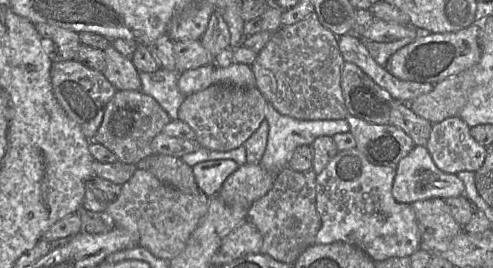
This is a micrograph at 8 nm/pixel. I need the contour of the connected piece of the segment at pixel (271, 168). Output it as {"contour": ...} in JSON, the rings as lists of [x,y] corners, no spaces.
{"contour":[[[266,103],[265,119],[269,125],[267,146],[260,164],[268,172],[277,176],[288,166],[294,150],[302,145],[311,146],[313,141],[319,136],[333,137],[337,133],[349,131],[349,124],[345,119],[337,120],[300,120],[290,116],[280,114],[271,103]]]}

